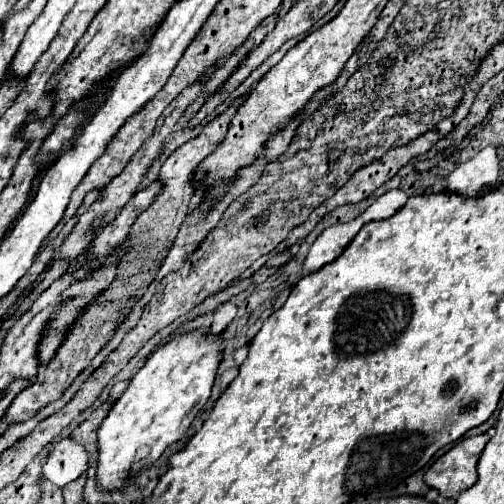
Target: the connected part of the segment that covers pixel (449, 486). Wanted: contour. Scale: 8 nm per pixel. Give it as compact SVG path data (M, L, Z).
M487 434L457 442L425 472L425 484L439 490L439 494L445 498L471 488L477 480L477 462L487 442Z

